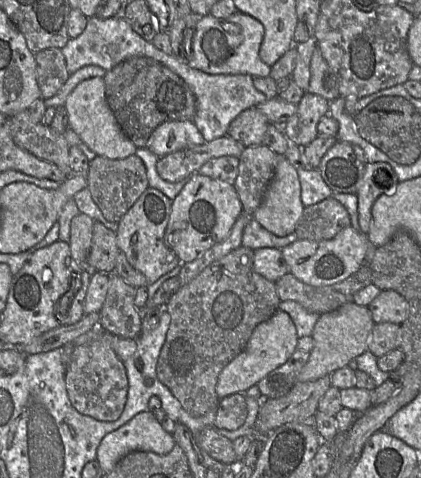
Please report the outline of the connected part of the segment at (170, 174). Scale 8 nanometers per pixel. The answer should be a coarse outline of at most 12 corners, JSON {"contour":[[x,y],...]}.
{"contour":[[225,135],[160,157],[168,182],[187,180],[209,160],[245,148]]}

